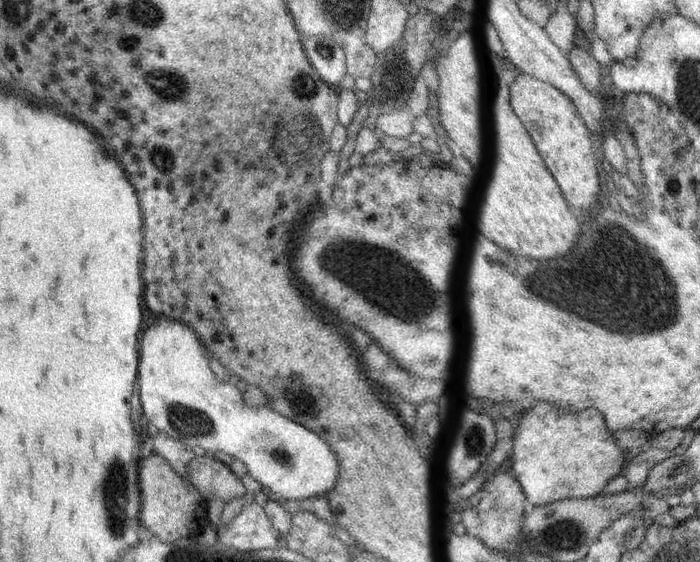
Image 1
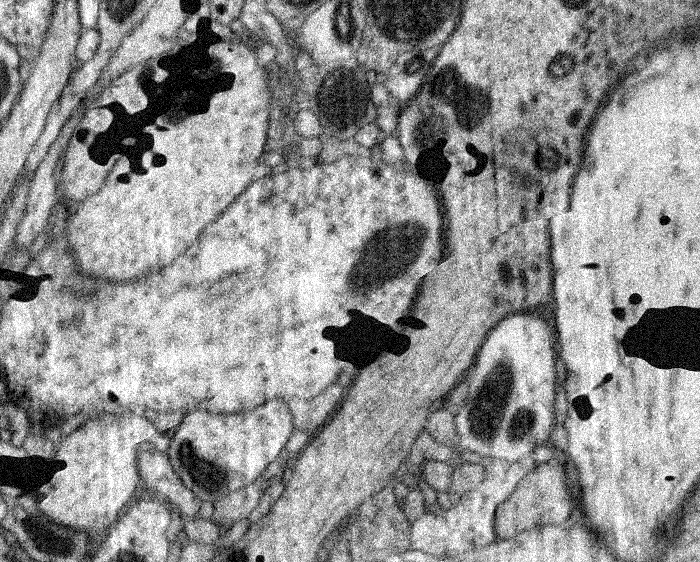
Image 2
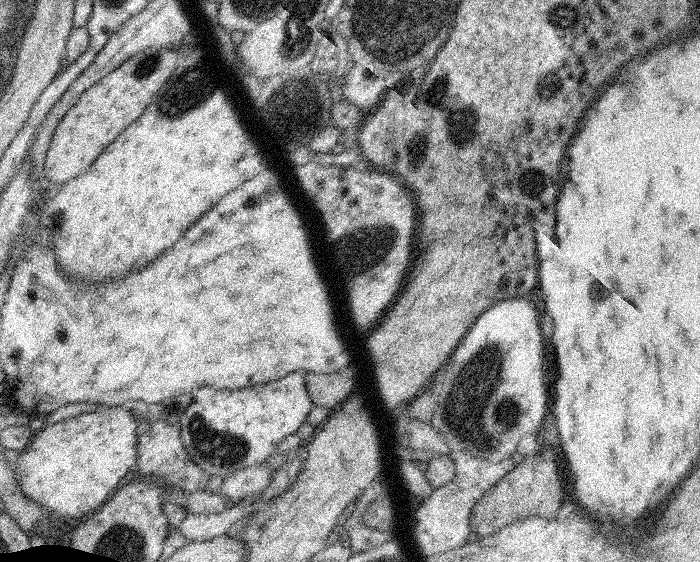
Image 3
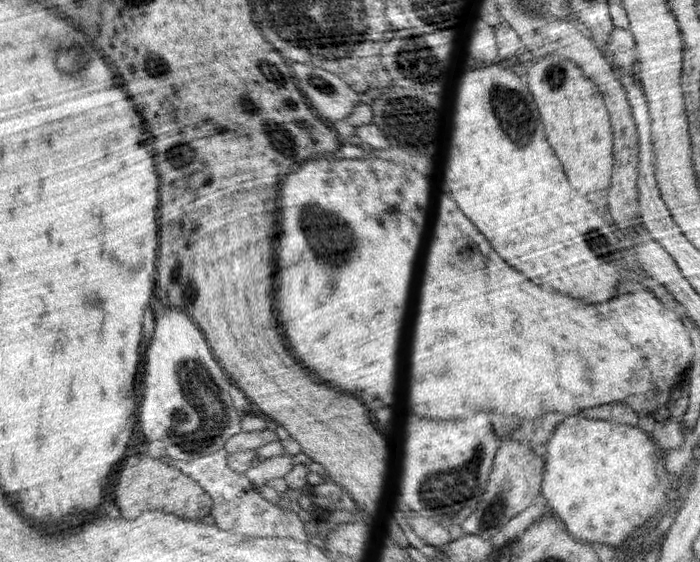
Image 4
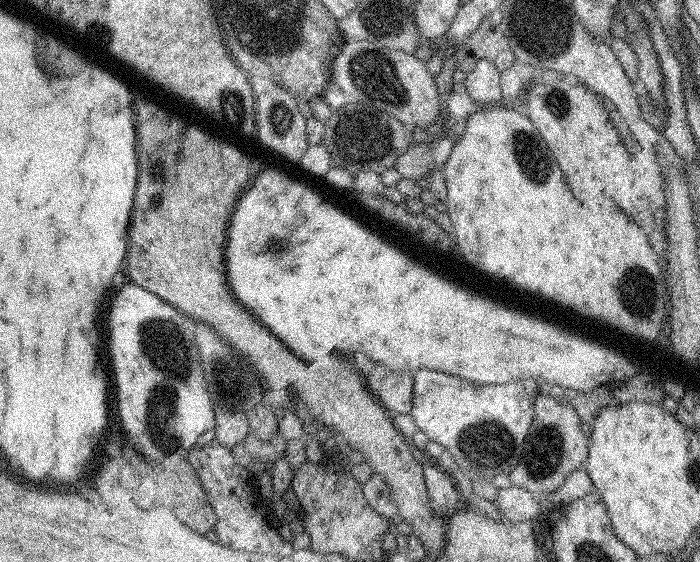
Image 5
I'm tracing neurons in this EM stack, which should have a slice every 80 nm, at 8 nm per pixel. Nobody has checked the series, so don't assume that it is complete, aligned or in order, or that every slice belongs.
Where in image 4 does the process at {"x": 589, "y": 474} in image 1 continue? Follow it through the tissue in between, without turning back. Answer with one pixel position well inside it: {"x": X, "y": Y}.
{"x": 607, "y": 478}

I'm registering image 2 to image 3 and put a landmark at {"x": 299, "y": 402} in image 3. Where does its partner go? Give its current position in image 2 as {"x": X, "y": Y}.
{"x": 281, "y": 432}

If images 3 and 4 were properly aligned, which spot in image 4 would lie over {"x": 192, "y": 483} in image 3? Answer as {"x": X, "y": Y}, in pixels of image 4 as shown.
{"x": 475, "y": 527}

